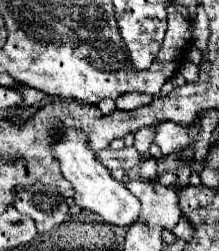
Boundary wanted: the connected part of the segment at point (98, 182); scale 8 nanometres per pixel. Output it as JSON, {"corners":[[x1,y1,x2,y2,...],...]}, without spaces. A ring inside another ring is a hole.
{"corners":[[79,129,63,131,59,135,59,139,53,141,51,153,59,161,63,177,75,187,75,203,81,209,89,209,89,211,101,215,107,223,113,223,119,227,131,227,135,223,135,219,141,213,139,199,135,195,131,195,131,191,127,191,127,187,123,183,115,181,109,175,109,169,97,161,95,153,87,147,87,135,83,135,83,131,79,131]]}

